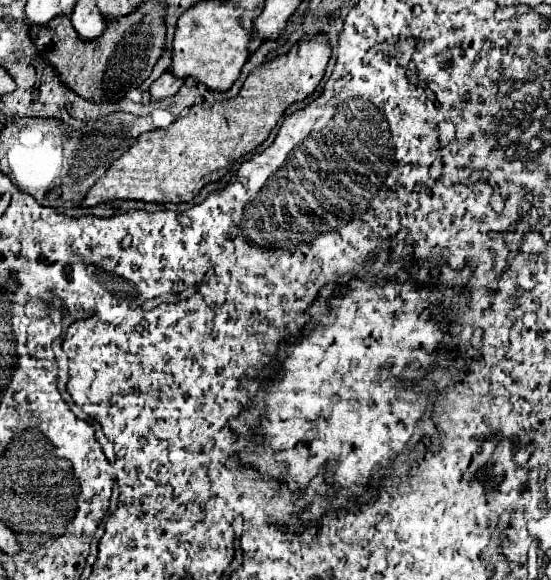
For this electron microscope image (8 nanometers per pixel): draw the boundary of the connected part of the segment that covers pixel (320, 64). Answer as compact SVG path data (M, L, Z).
M325 32L313 38L303 36L287 54L279 54L271 62L255 68L235 98L211 106L207 102L195 104L187 116L177 118L169 128L139 136L137 142L111 164L105 176L95 182L83 206L95 206L109 200L191 202L205 184L225 176L233 162L261 146L287 106L315 92L329 58L331 44Z

